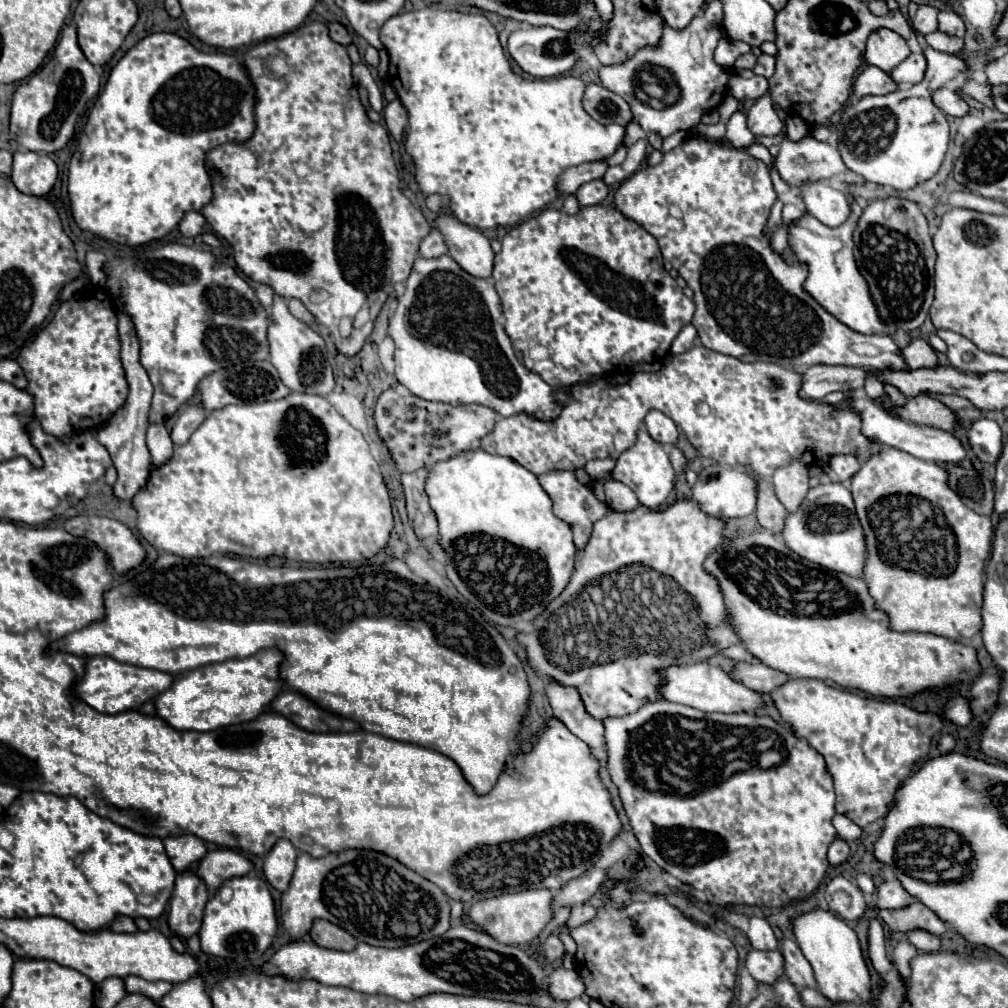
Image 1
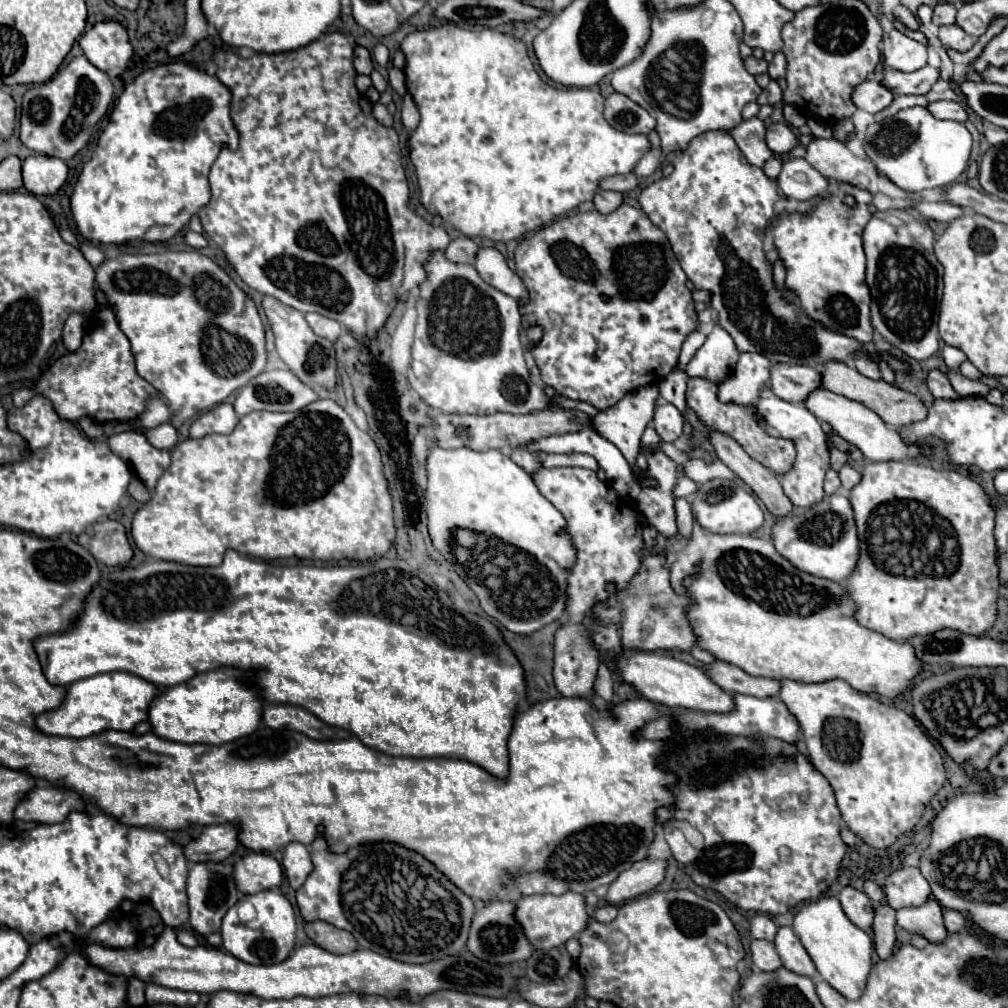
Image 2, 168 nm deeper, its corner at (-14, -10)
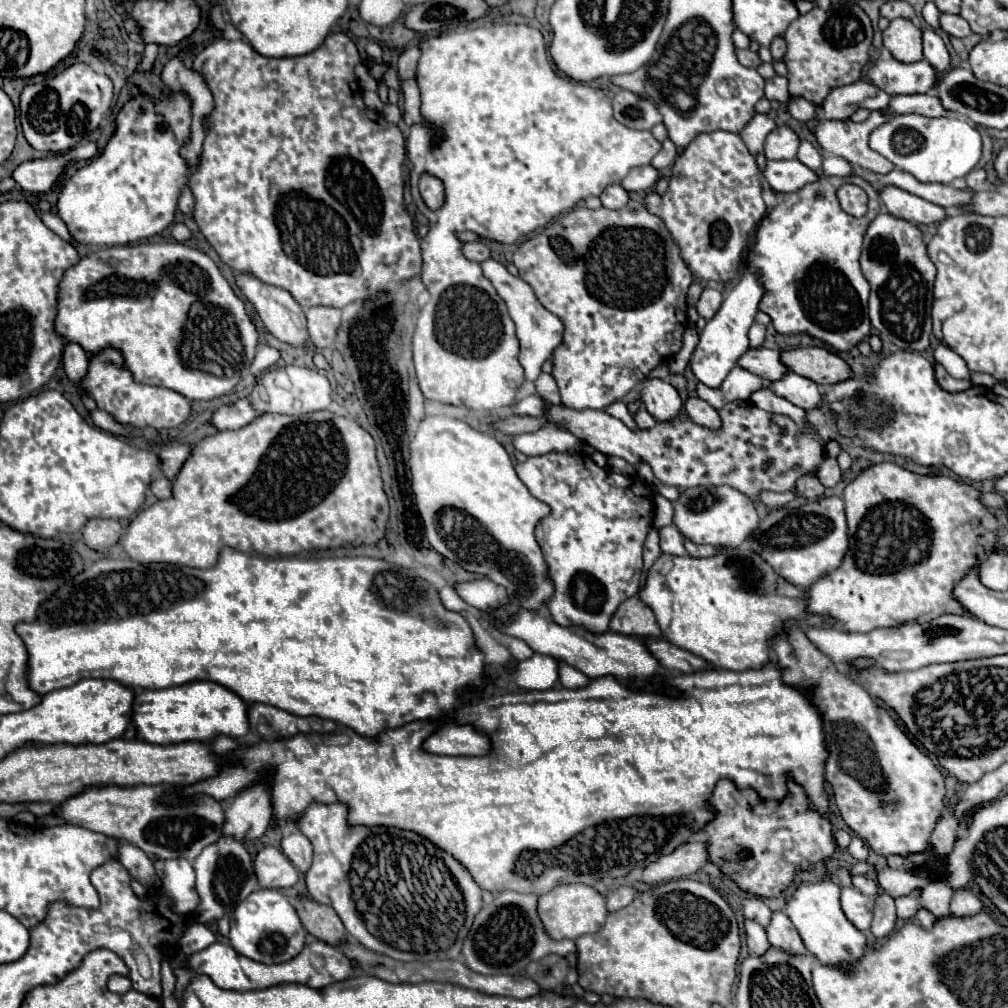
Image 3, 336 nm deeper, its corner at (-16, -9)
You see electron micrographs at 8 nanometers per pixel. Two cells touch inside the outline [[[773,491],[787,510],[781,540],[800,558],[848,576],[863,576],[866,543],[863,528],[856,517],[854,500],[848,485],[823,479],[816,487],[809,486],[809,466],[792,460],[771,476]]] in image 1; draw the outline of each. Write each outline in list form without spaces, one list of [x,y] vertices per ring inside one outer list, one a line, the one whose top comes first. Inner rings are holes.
[[[792,460],[790,464],[778,468],[771,476],[773,491],[787,513],[794,513],[809,492],[809,466],[803,461]]]
[[[823,479],[820,485],[809,488],[798,510],[787,513],[779,537],[800,558],[848,576],[863,576],[867,555],[863,528],[856,517],[852,493],[844,483]]]

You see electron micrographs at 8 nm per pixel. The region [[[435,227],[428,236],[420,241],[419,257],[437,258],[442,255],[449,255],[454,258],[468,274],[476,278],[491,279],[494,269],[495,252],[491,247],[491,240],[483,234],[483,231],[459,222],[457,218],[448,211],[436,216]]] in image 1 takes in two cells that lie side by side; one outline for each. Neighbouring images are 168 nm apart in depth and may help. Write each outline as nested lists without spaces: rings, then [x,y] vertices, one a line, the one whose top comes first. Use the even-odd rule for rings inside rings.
[[[448,211],[436,216],[435,225],[444,235],[449,256],[454,258],[468,274],[476,278],[491,279],[494,269],[495,252],[491,240],[483,231],[459,222]]]
[[[435,226],[430,234],[420,241],[419,257],[430,259],[442,255],[449,255],[448,246],[444,241],[444,235]]]

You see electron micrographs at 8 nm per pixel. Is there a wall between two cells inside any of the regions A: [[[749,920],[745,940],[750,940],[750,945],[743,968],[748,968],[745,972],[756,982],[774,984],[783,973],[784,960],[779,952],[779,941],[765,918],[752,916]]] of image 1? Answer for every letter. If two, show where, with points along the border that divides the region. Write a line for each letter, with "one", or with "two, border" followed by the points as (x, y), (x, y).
A: two, border (749, 948), (764, 949), (778, 950)

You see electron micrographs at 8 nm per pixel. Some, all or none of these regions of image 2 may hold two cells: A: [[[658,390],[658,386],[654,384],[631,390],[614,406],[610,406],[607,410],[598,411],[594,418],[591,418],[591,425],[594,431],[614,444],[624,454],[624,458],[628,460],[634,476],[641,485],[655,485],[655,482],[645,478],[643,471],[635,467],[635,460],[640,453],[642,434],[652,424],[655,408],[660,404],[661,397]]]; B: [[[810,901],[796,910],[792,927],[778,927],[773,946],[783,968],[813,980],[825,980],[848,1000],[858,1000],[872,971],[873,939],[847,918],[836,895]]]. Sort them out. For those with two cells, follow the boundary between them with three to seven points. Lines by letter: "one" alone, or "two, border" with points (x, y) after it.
A: one
B: two, border (790, 927), (814, 964), (818, 979)

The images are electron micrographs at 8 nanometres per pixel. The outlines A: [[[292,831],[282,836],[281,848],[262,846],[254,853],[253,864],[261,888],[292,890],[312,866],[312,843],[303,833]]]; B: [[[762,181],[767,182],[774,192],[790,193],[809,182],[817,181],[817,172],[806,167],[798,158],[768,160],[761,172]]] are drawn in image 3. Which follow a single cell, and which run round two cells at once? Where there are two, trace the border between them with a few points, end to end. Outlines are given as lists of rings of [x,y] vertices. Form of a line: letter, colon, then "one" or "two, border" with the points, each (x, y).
A: two, border (281, 848), (283, 854), (303, 875)
B: one

